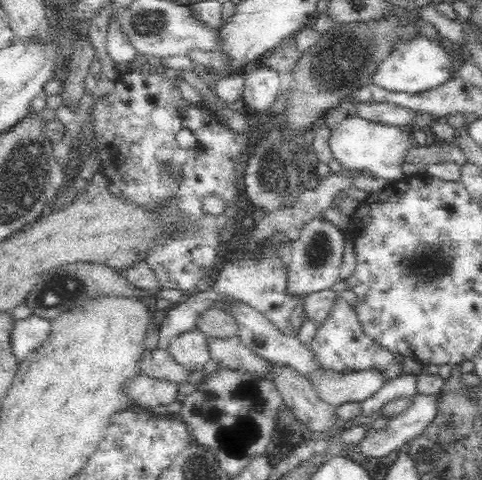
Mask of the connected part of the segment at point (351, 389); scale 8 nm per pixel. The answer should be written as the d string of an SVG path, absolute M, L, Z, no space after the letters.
M320 369L311 370L306 377L316 397L333 408L346 402L362 403L387 383L374 371L345 374Z

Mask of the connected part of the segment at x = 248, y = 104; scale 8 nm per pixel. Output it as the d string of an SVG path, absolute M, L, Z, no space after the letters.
M262 63L247 67L243 73L243 102L247 112L266 112L280 92L279 72Z

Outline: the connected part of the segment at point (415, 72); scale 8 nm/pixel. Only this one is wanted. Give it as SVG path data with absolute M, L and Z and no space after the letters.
M423 35L410 42L400 42L394 52L380 62L372 80L376 86L390 92L418 94L446 82L453 74L453 64L450 50L438 40L428 40Z

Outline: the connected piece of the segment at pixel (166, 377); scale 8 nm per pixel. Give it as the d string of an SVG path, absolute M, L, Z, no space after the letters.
M161 349L145 352L140 361L140 375L176 385L188 383L190 378L190 372L174 363L168 352Z

